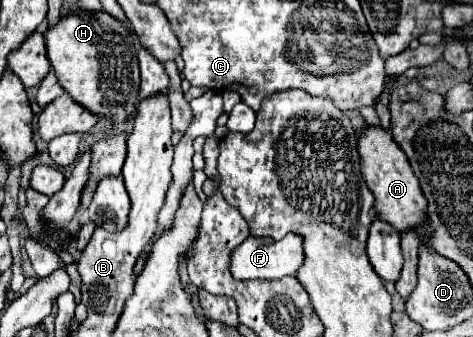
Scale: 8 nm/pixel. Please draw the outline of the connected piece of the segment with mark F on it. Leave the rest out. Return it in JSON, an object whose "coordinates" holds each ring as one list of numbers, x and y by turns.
{"coordinates":[[286,235,280,241,270,237,248,237,230,255,230,273,234,279,280,279,286,275,296,275,300,263,304,261,304,249,300,247,298,235]]}

